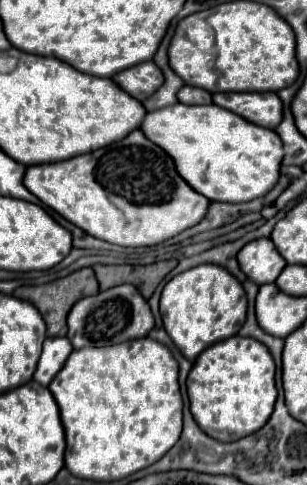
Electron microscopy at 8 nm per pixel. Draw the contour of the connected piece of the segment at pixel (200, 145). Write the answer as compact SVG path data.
M173 104L155 112L149 112L141 124L141 130L149 140L159 144L177 166L177 172L203 196L211 202L251 202L255 198L265 196L281 176L281 162L283 162L283 140L271 128L259 128L249 120L243 120L239 114L219 108L215 104L209 106L187 106L187 104Z

